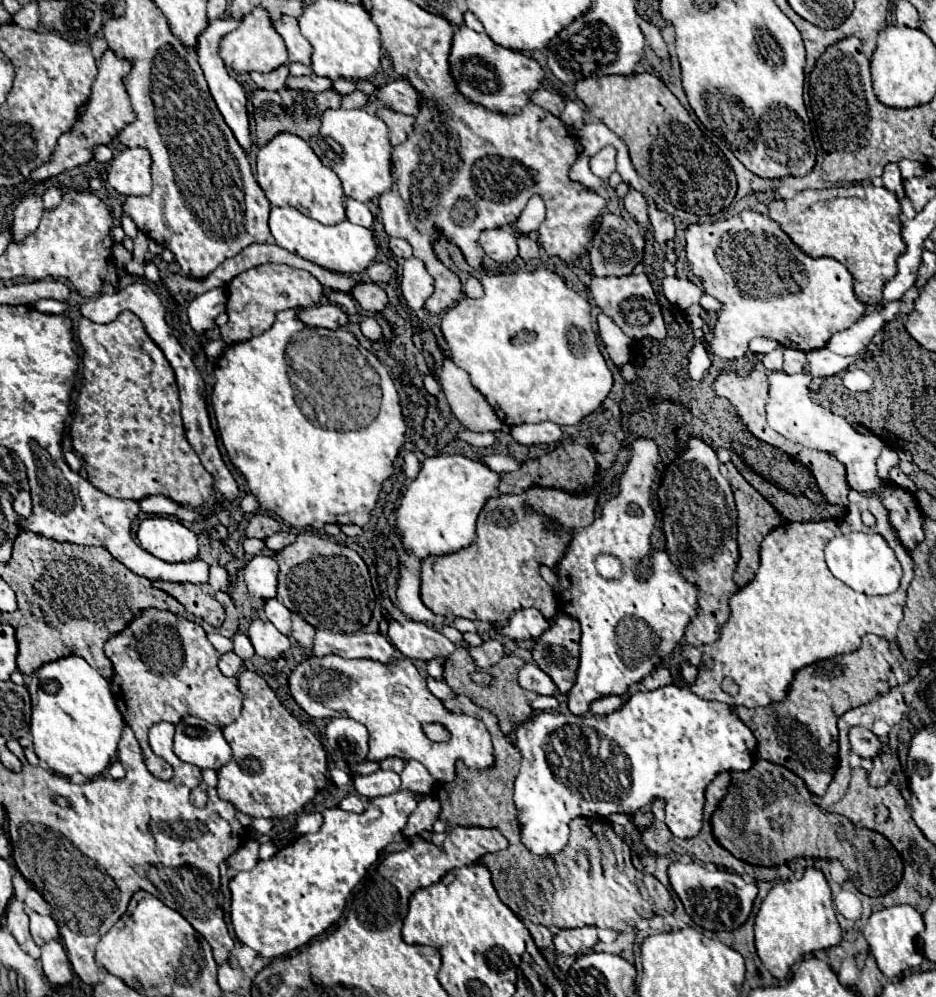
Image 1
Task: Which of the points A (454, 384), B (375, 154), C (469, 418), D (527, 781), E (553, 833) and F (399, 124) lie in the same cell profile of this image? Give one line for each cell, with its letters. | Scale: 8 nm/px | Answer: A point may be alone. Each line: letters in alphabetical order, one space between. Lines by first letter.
A C
B
D E
F

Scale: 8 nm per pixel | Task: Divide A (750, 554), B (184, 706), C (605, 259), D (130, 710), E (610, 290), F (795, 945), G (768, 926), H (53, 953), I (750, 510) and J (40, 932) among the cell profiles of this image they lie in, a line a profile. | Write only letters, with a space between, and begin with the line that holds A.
A I
B D
C
E
F G
H
J

